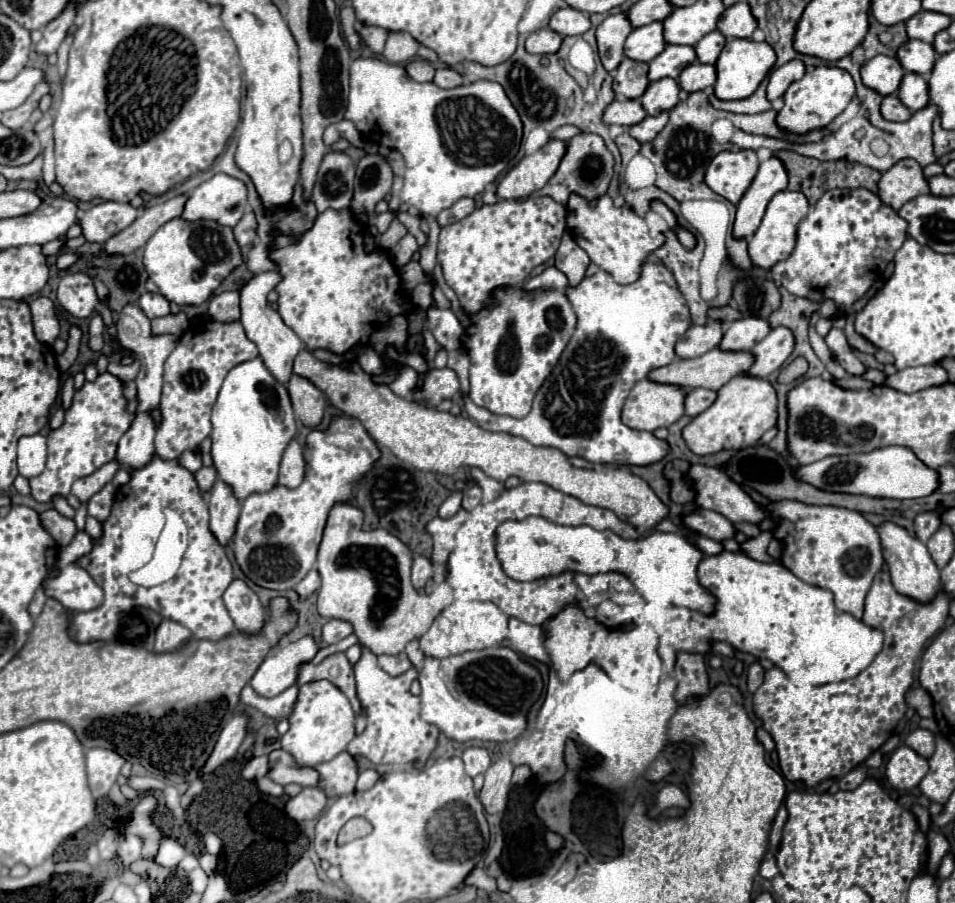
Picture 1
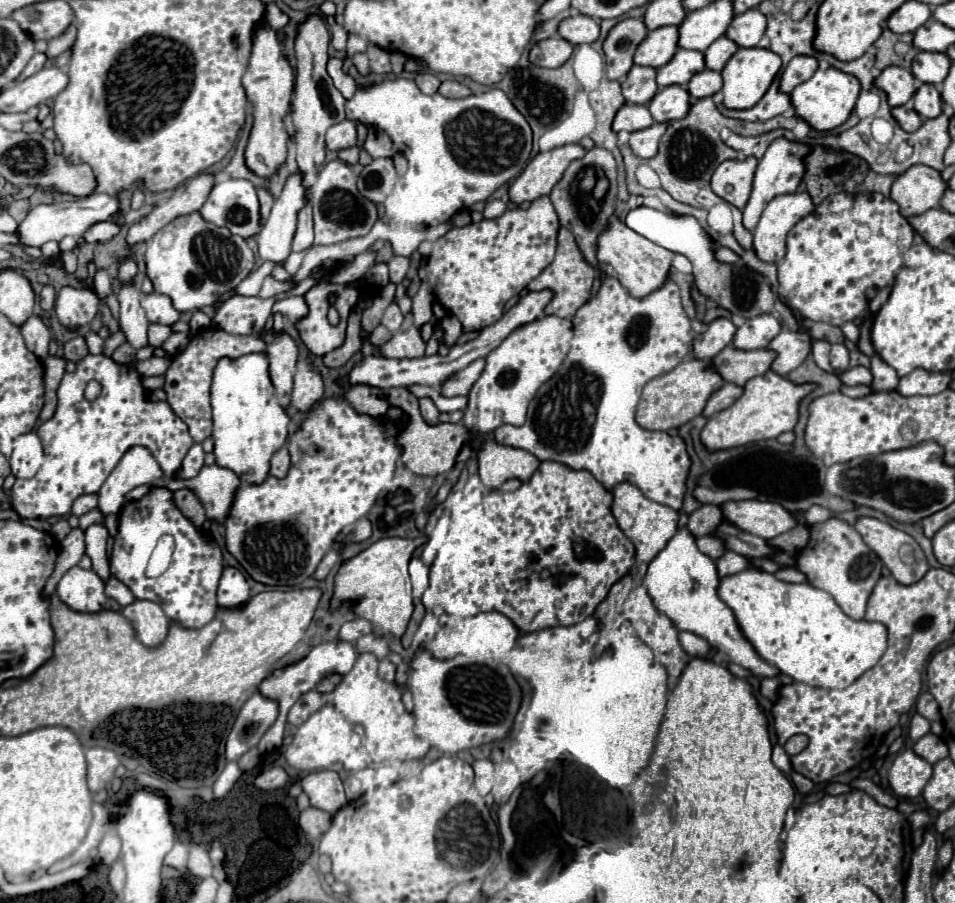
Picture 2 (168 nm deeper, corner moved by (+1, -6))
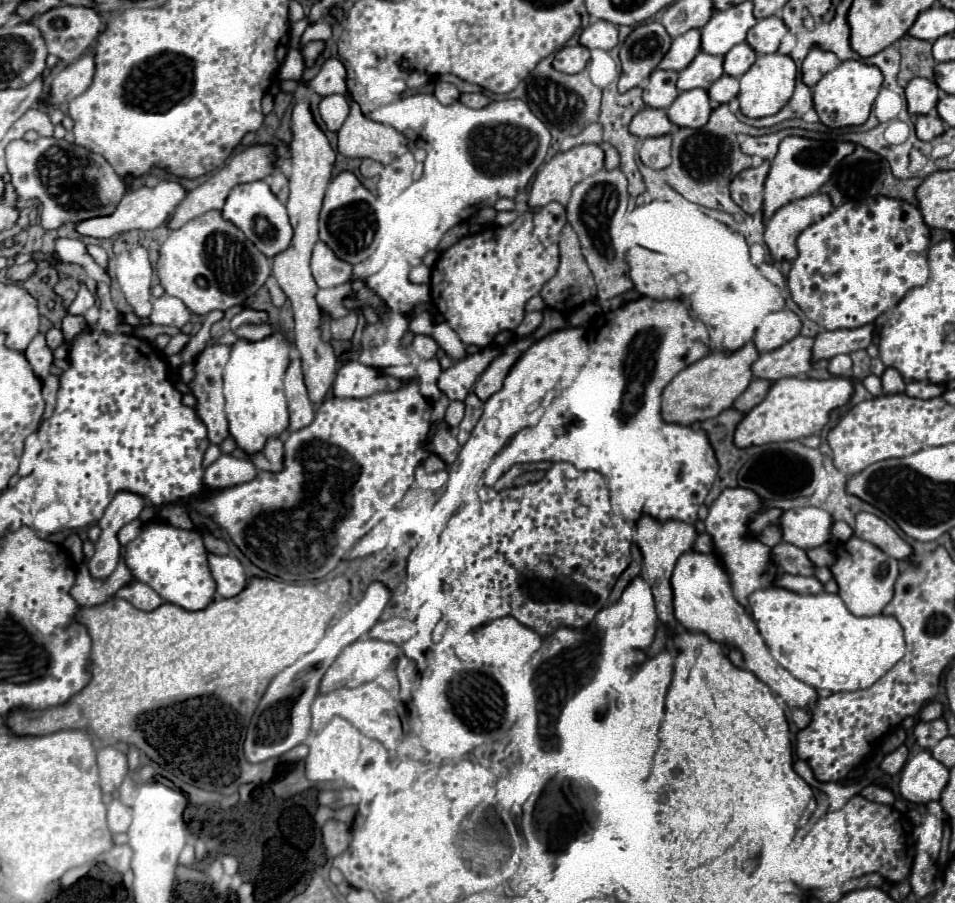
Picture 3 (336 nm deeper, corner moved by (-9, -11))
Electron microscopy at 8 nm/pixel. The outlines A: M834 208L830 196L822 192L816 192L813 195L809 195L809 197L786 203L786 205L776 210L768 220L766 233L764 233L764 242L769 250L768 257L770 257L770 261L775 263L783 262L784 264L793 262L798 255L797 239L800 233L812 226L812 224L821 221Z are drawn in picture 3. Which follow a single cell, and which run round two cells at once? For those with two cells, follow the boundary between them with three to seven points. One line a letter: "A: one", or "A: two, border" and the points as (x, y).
A: one

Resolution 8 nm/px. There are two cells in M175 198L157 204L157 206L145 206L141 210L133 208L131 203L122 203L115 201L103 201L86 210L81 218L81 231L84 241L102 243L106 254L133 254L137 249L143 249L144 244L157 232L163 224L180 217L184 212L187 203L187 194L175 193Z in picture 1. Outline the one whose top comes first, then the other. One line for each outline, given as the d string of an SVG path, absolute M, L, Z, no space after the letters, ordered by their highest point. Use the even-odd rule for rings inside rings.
M175 193L173 195L175 198L163 204L157 204L151 208L147 205L139 210L136 220L130 226L102 243L105 253L126 255L133 254L137 249L143 249L144 244L159 227L183 214L188 200L187 194Z
M103 201L86 210L81 218L84 241L105 243L136 220L139 210L131 203Z

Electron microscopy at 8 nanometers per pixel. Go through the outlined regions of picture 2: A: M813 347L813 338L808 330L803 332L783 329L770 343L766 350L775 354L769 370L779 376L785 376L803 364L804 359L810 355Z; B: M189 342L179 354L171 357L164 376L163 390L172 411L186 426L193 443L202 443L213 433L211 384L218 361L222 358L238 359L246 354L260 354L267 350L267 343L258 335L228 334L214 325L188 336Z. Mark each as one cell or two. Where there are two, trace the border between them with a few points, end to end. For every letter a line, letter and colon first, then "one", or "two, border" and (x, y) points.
A: one
B: one

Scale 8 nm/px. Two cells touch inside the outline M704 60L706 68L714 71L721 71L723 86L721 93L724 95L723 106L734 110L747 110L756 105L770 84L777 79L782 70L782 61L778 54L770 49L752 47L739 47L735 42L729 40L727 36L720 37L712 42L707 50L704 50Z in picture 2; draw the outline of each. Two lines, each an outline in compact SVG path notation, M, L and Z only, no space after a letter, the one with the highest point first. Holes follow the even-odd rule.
M727 36L720 37L719 40L712 42L712 45L708 46L708 49L703 52L706 68L721 71L738 48L739 46L729 40Z
M739 47L735 54L729 58L728 62L721 70L723 86L721 93L724 95L723 106L734 110L747 110L756 105L770 84L777 79L782 70L782 61L778 54L770 49L752 47Z

